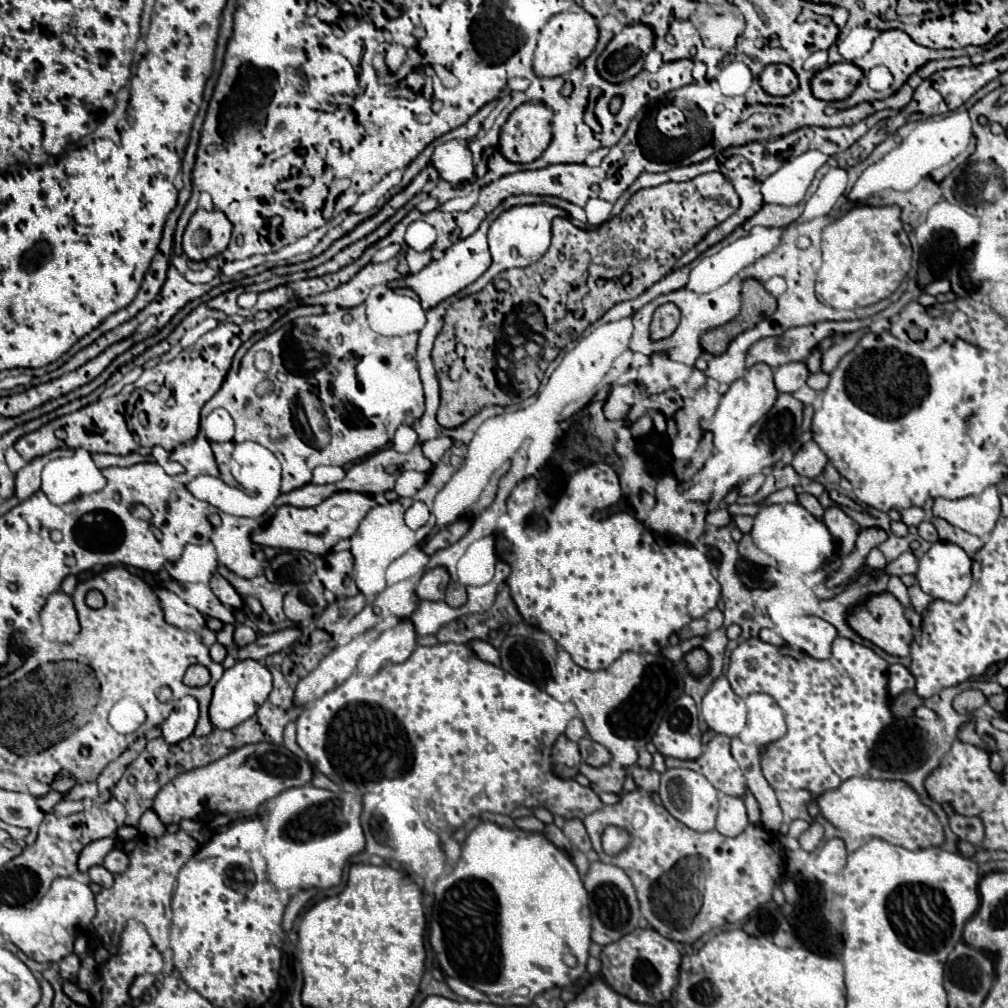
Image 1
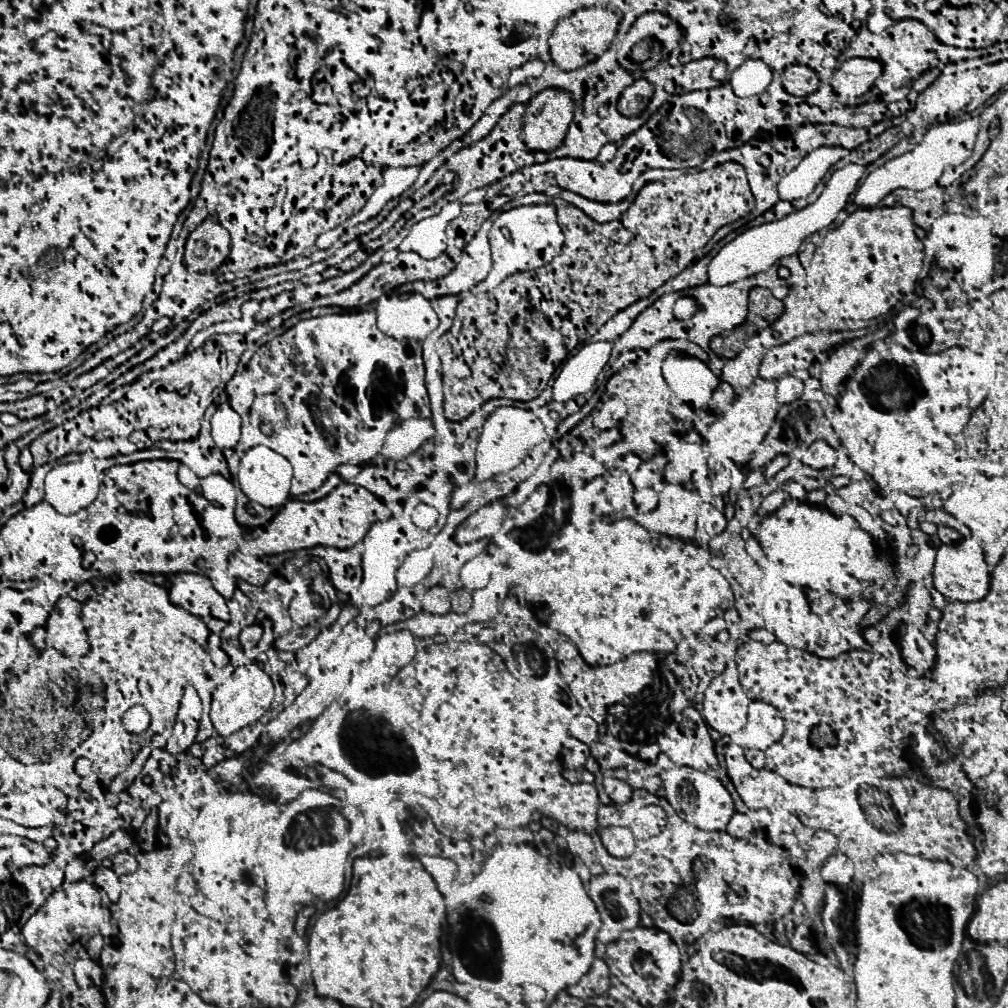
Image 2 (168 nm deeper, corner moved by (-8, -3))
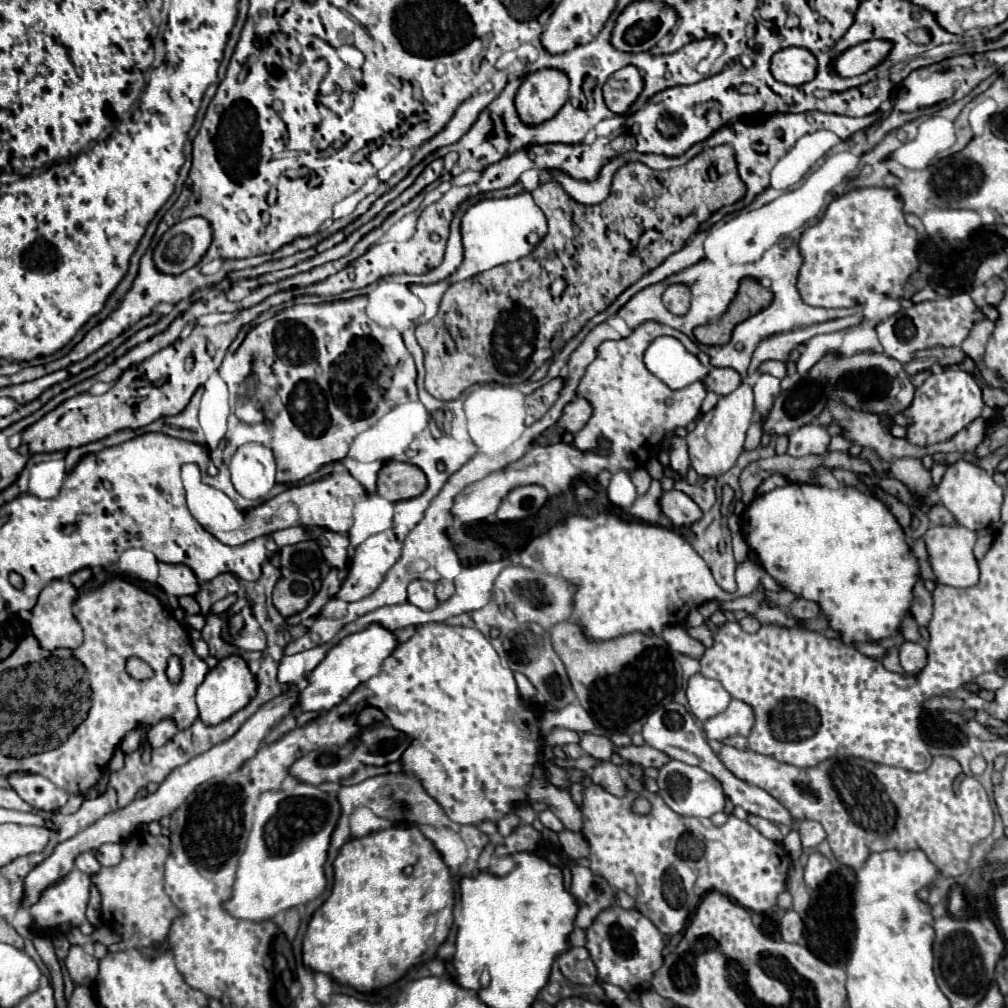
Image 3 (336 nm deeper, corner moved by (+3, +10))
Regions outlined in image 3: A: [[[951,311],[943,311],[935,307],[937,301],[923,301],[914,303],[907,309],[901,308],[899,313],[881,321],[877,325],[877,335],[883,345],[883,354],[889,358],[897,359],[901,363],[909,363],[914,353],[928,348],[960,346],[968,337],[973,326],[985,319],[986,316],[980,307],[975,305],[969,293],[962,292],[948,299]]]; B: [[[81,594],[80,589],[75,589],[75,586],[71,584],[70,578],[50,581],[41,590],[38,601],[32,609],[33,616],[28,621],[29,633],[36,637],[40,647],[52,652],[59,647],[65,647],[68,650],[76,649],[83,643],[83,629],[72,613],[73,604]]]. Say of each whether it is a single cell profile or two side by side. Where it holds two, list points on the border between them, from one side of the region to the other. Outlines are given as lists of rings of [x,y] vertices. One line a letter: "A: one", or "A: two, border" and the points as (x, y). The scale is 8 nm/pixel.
A: one
B: one

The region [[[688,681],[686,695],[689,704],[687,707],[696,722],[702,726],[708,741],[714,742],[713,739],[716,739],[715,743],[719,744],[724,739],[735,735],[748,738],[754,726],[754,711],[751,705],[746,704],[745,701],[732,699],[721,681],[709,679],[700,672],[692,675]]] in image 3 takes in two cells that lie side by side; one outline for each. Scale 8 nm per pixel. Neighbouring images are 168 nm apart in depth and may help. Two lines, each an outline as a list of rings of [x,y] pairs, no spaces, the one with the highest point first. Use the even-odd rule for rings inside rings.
[[[700,672],[692,675],[686,687],[688,708],[700,725],[723,713],[732,701],[721,681],[709,679]]]
[[[732,699],[723,713],[710,717],[701,726],[708,741],[714,742],[713,739],[716,739],[717,744],[735,735],[748,738],[754,726],[753,707],[745,701]]]

